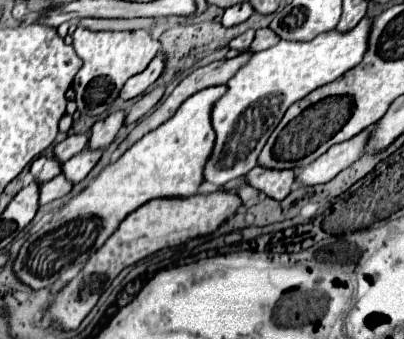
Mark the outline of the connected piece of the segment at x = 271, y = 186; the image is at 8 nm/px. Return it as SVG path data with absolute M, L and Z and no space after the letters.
M254 167L246 173L246 183L274 201L282 201L294 185L294 171L266 171L264 167Z

